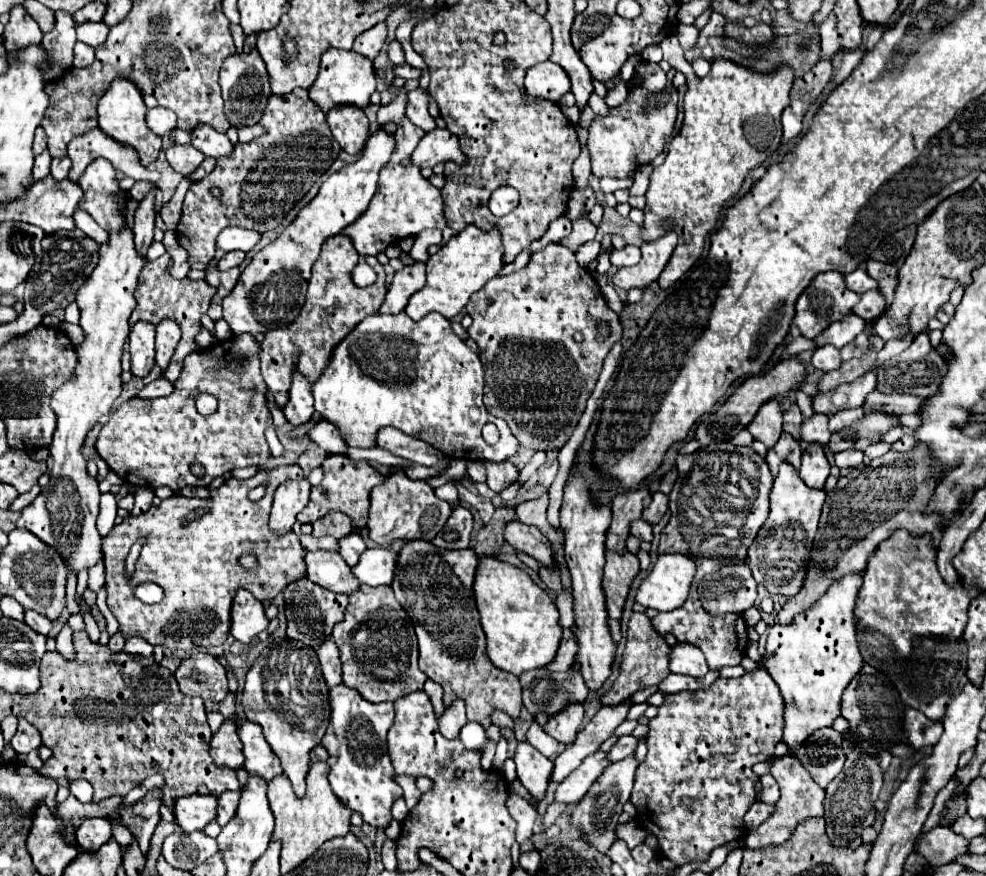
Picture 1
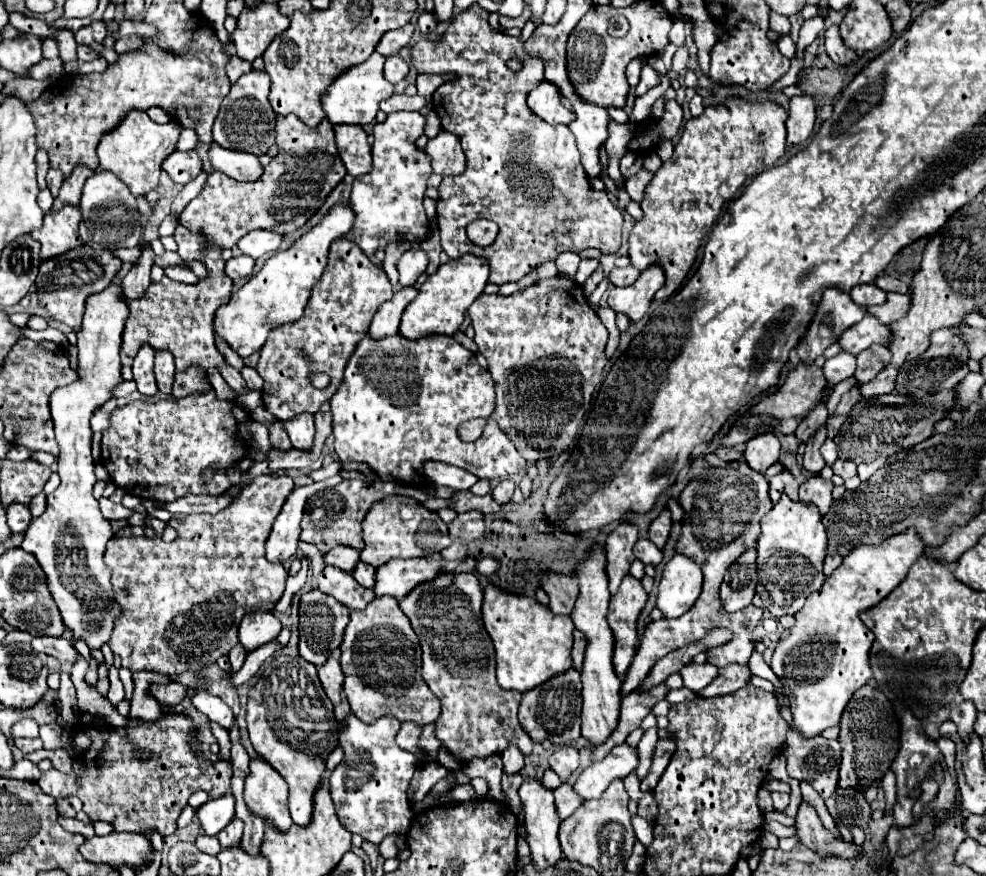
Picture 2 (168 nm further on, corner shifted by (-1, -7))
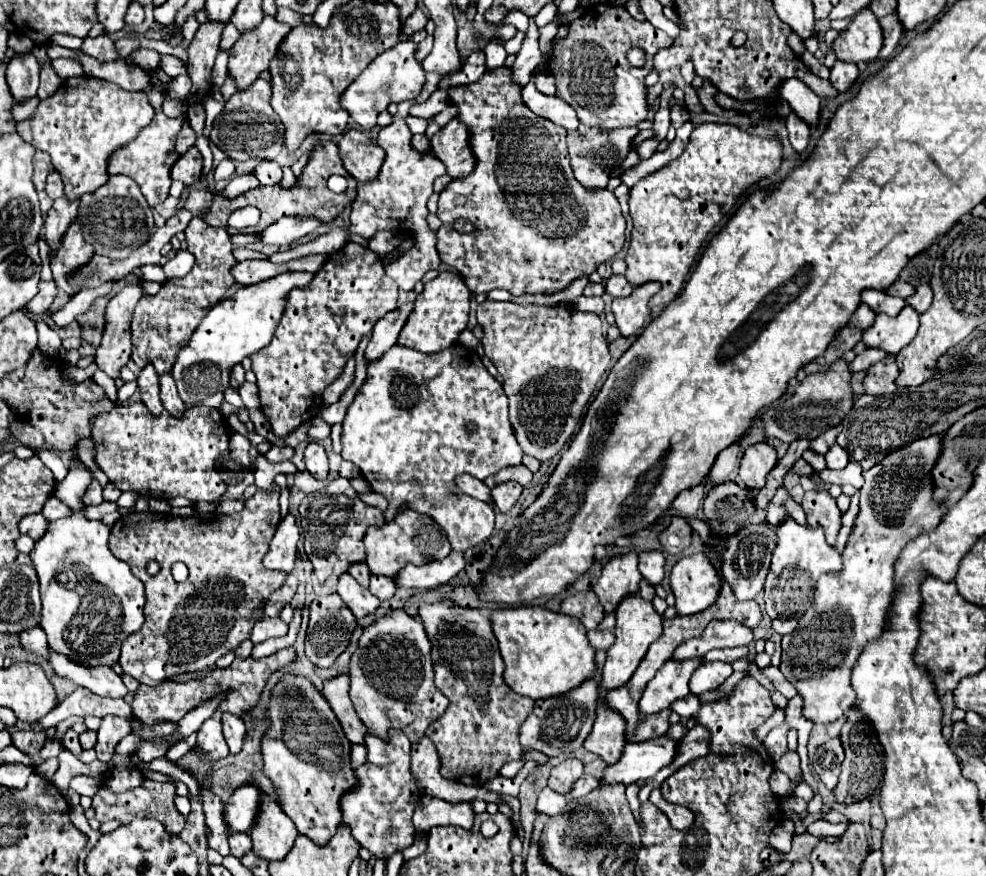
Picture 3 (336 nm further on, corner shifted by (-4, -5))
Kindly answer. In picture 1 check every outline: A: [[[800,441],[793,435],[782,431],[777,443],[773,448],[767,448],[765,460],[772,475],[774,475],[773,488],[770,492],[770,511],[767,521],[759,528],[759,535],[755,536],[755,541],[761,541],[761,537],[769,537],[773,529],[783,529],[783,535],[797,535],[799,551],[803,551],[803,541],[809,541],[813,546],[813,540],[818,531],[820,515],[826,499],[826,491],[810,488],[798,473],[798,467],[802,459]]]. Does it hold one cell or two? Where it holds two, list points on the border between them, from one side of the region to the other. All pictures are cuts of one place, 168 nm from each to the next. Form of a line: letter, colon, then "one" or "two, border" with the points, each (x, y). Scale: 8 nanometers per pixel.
A: two, border (797, 470), (785, 460), (778, 467), (775, 476)

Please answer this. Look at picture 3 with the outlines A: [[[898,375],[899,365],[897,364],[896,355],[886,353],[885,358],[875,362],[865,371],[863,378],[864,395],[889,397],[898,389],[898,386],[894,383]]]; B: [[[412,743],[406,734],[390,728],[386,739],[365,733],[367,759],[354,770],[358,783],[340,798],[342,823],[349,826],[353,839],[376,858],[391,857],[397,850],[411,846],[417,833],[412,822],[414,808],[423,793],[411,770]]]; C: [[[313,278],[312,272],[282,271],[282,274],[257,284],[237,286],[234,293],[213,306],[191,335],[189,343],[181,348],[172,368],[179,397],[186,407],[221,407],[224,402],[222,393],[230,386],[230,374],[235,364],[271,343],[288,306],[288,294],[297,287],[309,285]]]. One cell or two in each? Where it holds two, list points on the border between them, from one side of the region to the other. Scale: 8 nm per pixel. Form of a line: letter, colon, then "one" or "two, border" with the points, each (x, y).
A: one
B: one
C: one

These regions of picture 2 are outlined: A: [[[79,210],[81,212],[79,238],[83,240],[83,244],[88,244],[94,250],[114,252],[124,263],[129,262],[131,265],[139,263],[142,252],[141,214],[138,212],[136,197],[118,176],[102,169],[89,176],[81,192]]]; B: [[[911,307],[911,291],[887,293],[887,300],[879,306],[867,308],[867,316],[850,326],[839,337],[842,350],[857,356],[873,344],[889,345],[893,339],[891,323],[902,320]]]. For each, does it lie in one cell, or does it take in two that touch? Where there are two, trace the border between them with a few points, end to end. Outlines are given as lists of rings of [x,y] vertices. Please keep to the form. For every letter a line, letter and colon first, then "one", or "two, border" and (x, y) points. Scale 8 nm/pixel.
A: two, border (140, 245), (118, 248), (113, 251)
B: two, border (867, 313), (871, 313), (884, 323), (890, 324)

